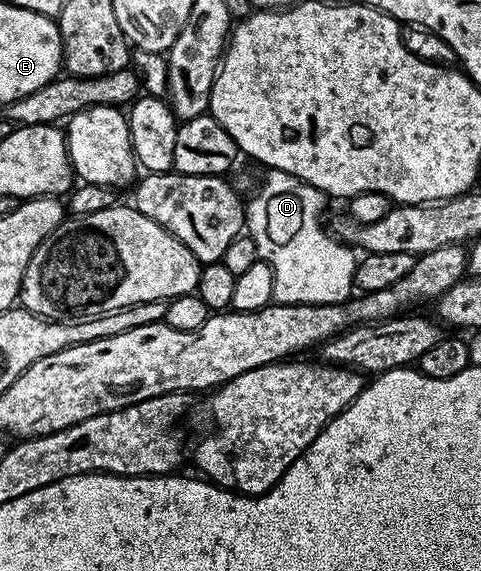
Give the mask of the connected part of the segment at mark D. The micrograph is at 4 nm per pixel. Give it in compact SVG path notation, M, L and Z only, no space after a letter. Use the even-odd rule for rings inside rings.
M288 172L266 173L267 181L258 185L245 208L245 228L257 246L259 259L265 261L273 270L274 303L277 304L341 304L352 299L355 285L357 256L352 249L323 229L324 193L299 180Z

